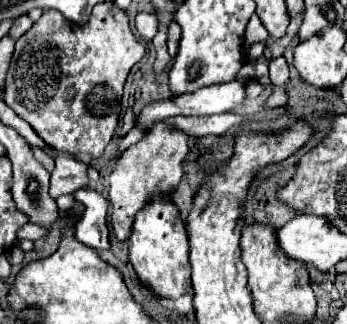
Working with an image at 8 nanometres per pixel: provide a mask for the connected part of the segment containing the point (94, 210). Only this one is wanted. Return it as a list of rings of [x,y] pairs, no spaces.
[[[82,187],[74,191],[74,197],[86,205],[86,215],[76,225],[74,237],[90,247],[98,249],[110,249],[108,243],[108,225],[106,225],[106,211],[108,201],[92,187]]]

